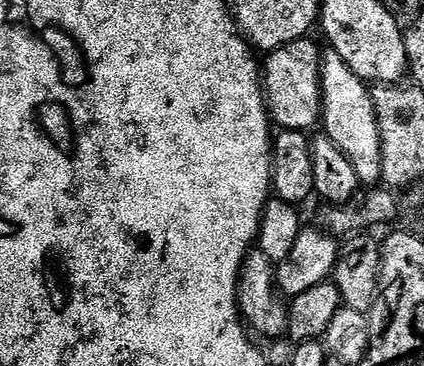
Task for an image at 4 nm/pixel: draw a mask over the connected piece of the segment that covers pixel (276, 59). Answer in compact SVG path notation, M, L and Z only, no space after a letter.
M298 41L278 51L268 52L269 59L263 63L263 94L267 100L267 111L274 120L282 123L282 128L292 129L297 133L309 133L313 126L320 124L323 119L323 92L321 90L321 64L323 54L310 41Z

